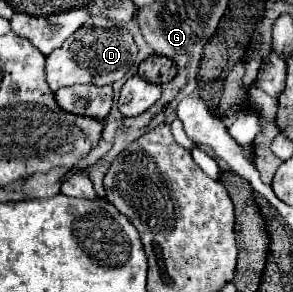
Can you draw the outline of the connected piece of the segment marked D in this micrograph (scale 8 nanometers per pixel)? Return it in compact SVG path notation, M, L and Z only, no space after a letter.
M93 16L89 24L81 26L73 36L69 36L63 42L59 50L47 56L45 76L53 92L73 84L95 84L95 86L113 84L127 74L127 70L135 64L135 58L137 58L137 46L131 34L103 16Z

